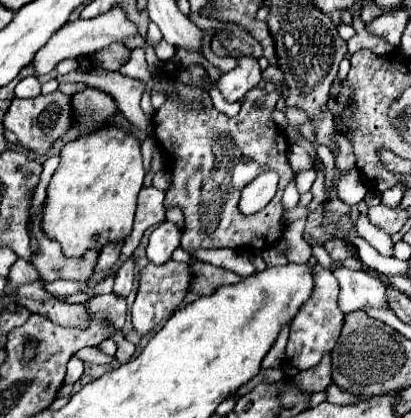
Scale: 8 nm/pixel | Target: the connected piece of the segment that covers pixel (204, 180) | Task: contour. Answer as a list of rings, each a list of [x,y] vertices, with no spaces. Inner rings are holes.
[[[169,76],[169,80],[173,82],[173,88],[177,88],[177,96],[185,96],[187,100],[191,100],[193,96],[197,98],[197,112],[189,112],[185,108],[177,108],[177,104],[173,104],[173,100],[167,100],[153,116],[153,132],[157,138],[157,144],[164,147],[164,151],[168,155],[171,162],[171,186],[165,190],[165,208],[181,208],[185,214],[185,230],[183,230],[183,238],[181,238],[181,248],[187,252],[193,252],[195,248],[251,248],[251,250],[265,250],[271,244],[275,244],[281,236],[283,236],[283,206],[281,206],[281,194],[283,188],[287,186],[287,182],[293,176],[293,170],[287,162],[287,138],[285,132],[279,130],[279,126],[273,122],[271,112],[275,110],[275,104],[279,100],[279,92],[271,92],[267,94],[263,88],[253,88],[245,94],[245,100],[241,104],[241,112],[233,118],[217,112],[213,108],[213,102],[209,98],[209,94],[201,88],[195,86],[187,86],[181,84],[177,80],[177,76]],[[265,98],[265,106],[263,108],[255,108],[253,102]],[[257,134],[273,134],[273,140],[259,140]],[[267,170],[275,170],[279,174],[279,188],[277,194],[273,198],[273,202],[269,202],[261,212],[245,216],[237,210],[239,204],[239,196],[241,190],[259,174],[267,172]]]

